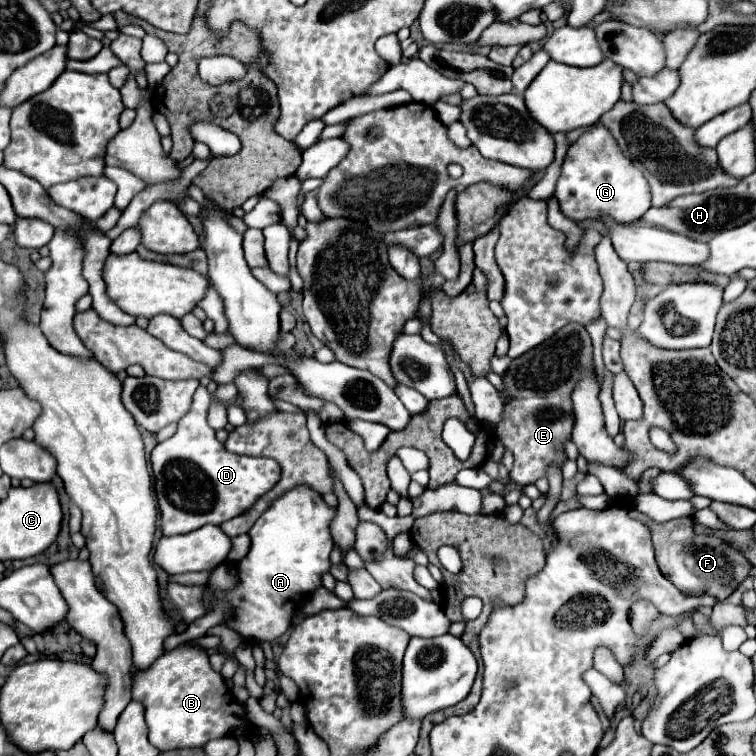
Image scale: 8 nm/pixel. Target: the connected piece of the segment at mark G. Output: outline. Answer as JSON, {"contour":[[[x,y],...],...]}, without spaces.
{"contour":[[[601,126],[583,134],[567,150],[555,198],[559,200],[561,212],[571,220],[593,220],[599,214],[607,214],[621,224],[631,224],[651,208],[651,194],[645,176],[631,164],[631,160],[627,160],[627,156],[623,156],[623,152],[619,152],[611,134]]]}

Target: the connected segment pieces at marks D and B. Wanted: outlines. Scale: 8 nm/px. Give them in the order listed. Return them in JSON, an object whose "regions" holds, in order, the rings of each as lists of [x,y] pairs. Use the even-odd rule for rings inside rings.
{"regions":[[[[199,386],[191,410],[179,420],[177,432],[169,440],[157,444],[151,454],[163,536],[187,534],[205,524],[219,526],[223,520],[245,512],[279,482],[281,468],[275,460],[239,456],[225,450],[215,438],[215,430],[205,420],[209,404],[211,396],[207,388]]],[[[181,644],[157,658],[145,672],[137,672],[133,700],[145,706],[149,740],[159,750],[201,746],[207,740],[229,736],[235,728],[249,724],[245,708],[231,696],[223,676],[211,668],[209,656],[201,646]]]]}

